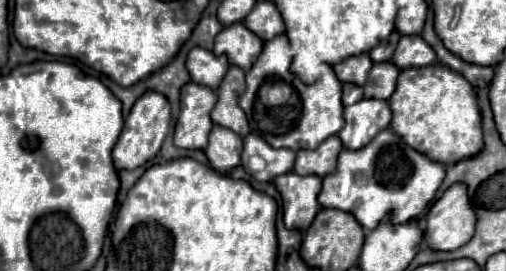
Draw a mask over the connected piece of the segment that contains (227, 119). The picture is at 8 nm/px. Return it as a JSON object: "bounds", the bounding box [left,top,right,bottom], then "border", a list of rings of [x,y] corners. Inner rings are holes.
{"bounds":[212,66,250,136],"border":[[[230,66],[228,74],[224,76],[220,88],[218,88],[218,102],[212,110],[212,122],[230,128],[232,132],[246,136],[250,132],[246,114],[238,106],[238,96],[244,92],[244,72],[238,66]]]}

